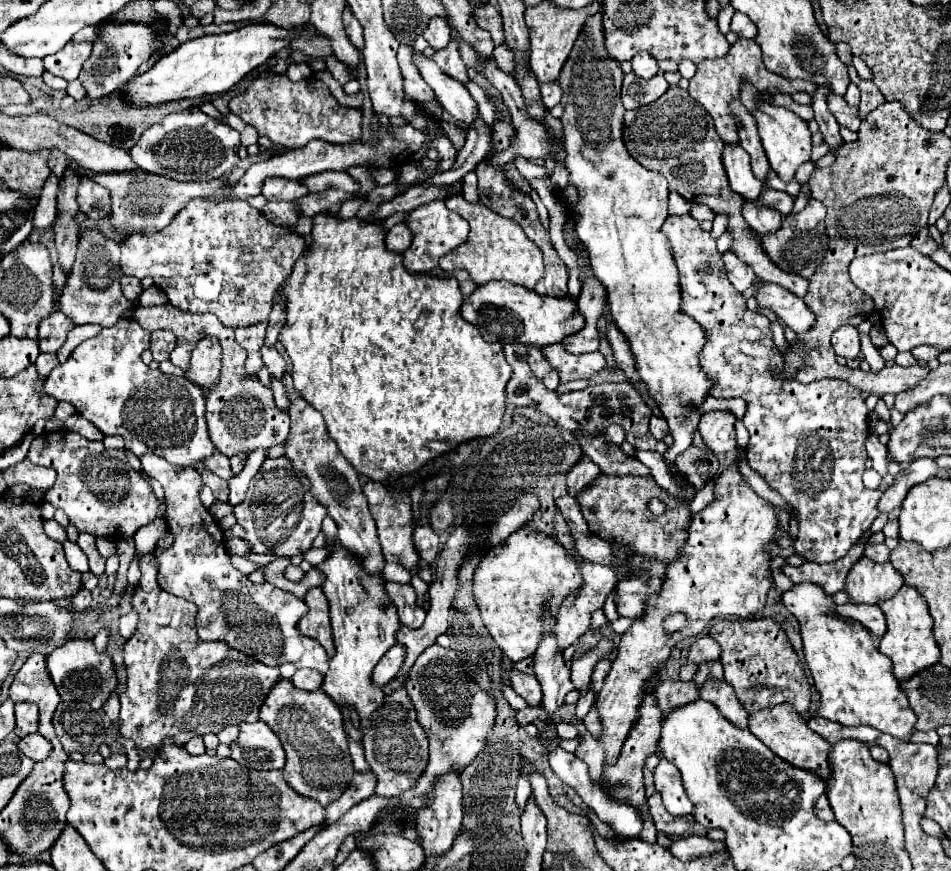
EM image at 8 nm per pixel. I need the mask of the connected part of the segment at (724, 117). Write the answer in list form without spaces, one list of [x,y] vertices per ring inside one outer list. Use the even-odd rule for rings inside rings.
[[[738,40],[730,46],[730,52],[722,58],[712,58],[712,60],[702,60],[698,64],[698,70],[694,74],[694,78],[690,78],[690,86],[688,86],[688,94],[700,102],[706,112],[712,116],[716,132],[720,134],[720,138],[724,142],[738,142],[738,132],[736,132],[736,120],[730,116],[728,112],[728,102],[740,94],[740,80],[746,78],[750,84],[754,84],[758,90],[768,90],[772,94],[778,92],[786,92],[786,94],[794,94],[794,92],[808,92],[810,96],[814,96],[817,85],[805,80],[786,80],[784,76],[776,76],[776,72],[770,72],[764,64],[762,64],[762,54],[760,48],[754,40]]]

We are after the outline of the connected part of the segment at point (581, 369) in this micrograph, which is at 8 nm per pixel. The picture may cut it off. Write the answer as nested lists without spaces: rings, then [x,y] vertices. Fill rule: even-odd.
[[[552,344],[550,348],[542,348],[542,354],[546,354],[546,360],[558,372],[562,384],[578,378],[590,378],[606,368],[606,358],[602,352],[570,354],[562,348],[562,344]]]

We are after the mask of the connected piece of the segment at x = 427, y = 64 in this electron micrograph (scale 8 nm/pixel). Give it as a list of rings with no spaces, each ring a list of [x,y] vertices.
[[[412,50],[412,60],[414,60],[414,66],[418,68],[420,76],[434,90],[434,94],[436,94],[438,102],[444,106],[444,110],[452,118],[462,120],[464,124],[470,124],[476,118],[478,110],[476,110],[474,98],[468,94],[464,84],[446,76],[432,58],[424,56],[424,52]]]

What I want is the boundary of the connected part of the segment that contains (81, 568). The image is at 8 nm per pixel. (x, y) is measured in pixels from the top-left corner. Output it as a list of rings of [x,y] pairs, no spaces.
[[[66,540],[64,542],[64,552],[66,552],[66,560],[68,560],[72,570],[76,570],[76,572],[90,572],[88,558],[86,558],[86,554],[82,552],[82,548],[76,542]]]

